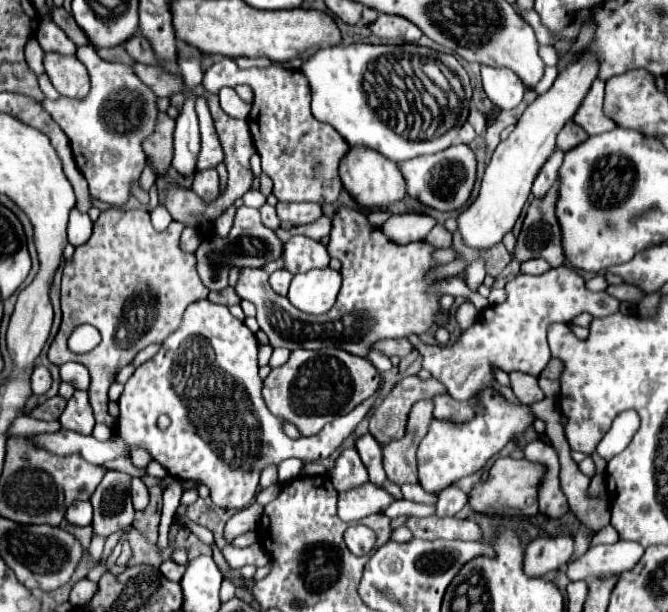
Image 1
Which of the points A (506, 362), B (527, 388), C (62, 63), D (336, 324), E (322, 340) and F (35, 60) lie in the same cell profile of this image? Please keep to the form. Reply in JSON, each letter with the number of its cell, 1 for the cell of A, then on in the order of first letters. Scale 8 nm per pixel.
{"A":1,"B":2,"C":3,"D":4,"E":4,"F":5}

